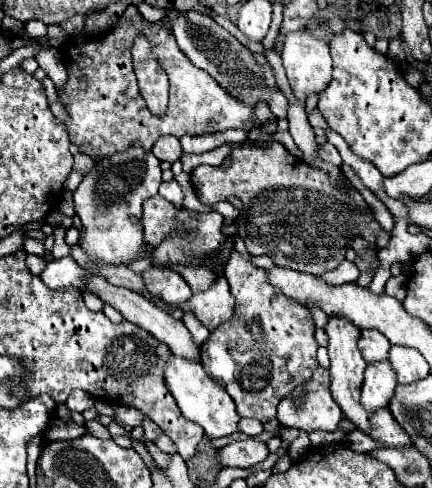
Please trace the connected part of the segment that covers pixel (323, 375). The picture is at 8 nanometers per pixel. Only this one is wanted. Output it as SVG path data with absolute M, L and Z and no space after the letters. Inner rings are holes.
M318 367L314 371L314 377L308 383L296 387L286 399L280 401L280 405L278 405L278 421L284 427L298 427L298 429L302 429L306 433L312 433L312 431L336 431L338 423L342 419L342 411L336 405L336 401L332 399L328 387L330 387L328 369Z

